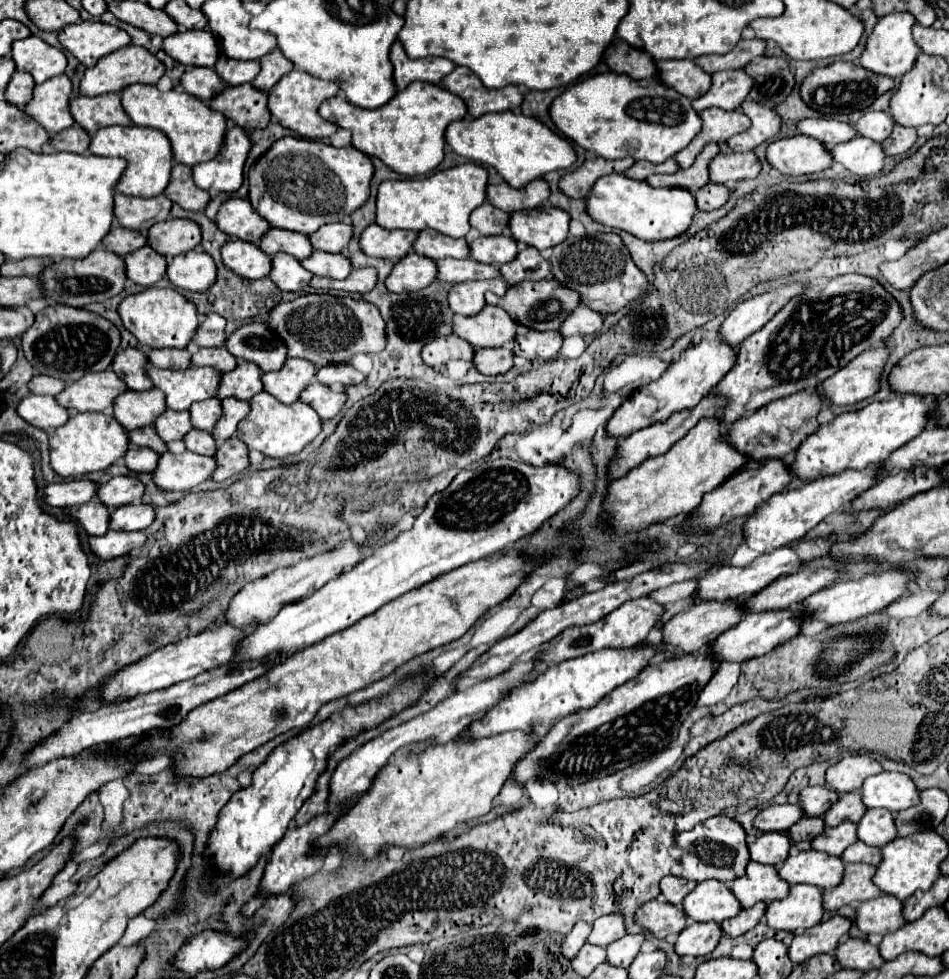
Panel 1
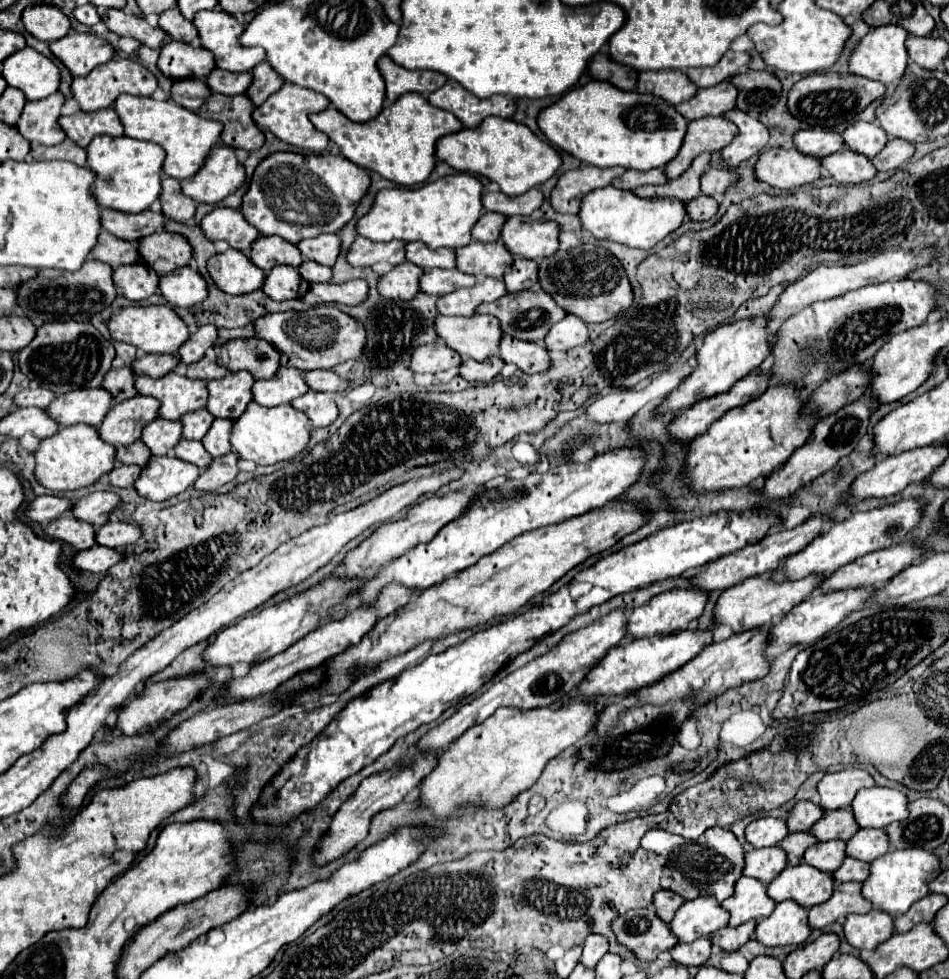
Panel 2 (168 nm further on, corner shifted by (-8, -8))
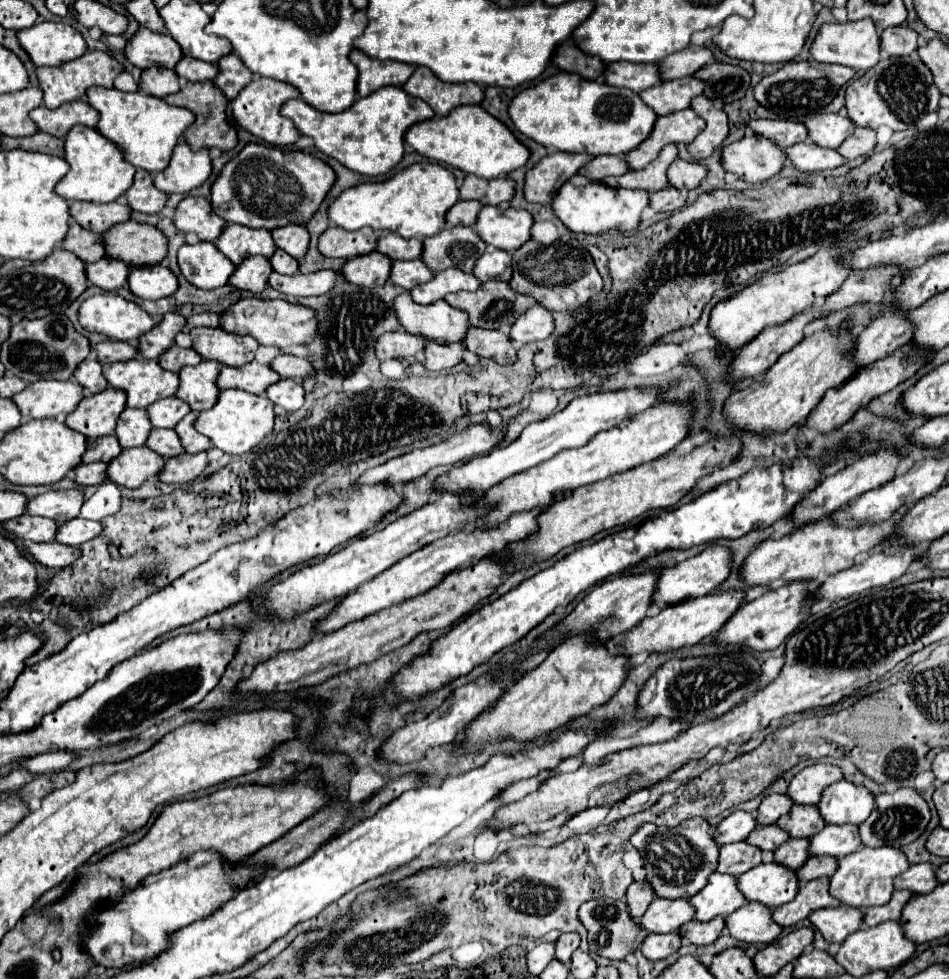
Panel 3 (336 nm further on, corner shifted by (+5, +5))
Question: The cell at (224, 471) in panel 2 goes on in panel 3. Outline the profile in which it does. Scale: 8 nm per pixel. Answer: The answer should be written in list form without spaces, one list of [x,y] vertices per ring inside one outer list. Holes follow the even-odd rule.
[[[183,452],[183,456],[175,456],[169,458],[163,472],[159,472],[161,482],[167,484],[189,484],[193,482],[203,470],[207,468],[207,452],[199,452],[199,454],[187,454]]]

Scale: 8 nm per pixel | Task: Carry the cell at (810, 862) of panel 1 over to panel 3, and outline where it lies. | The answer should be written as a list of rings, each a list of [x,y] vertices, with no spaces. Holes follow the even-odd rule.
[[[771,862],[759,864],[757,868],[741,874],[737,878],[737,886],[747,900],[757,900],[769,908],[777,908],[795,898],[799,892],[799,878],[795,870]]]

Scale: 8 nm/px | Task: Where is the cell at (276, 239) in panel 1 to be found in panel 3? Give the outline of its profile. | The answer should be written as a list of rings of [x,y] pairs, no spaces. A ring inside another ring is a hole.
[[[229,224],[215,244],[237,266],[247,256],[261,254],[261,256],[271,258],[277,250],[275,242],[271,240],[269,230],[253,230],[253,228],[241,226],[241,224]]]

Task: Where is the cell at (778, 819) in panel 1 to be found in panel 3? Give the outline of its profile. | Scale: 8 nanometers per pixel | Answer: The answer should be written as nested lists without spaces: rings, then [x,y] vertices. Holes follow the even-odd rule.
[[[735,810],[731,816],[727,816],[723,822],[719,822],[717,832],[713,834],[713,838],[717,840],[717,844],[741,842],[741,840],[745,840],[755,828],[757,828],[757,824],[755,824],[755,814],[745,812],[745,810]]]

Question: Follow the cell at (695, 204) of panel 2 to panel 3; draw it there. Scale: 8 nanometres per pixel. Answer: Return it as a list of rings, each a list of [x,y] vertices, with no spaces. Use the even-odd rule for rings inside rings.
[[[663,188],[659,192],[651,192],[651,208],[657,212],[675,212],[687,204],[687,196],[677,188]]]

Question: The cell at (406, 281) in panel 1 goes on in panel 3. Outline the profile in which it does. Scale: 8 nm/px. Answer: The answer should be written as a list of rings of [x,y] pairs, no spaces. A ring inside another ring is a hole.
[[[371,252],[365,256],[357,256],[345,262],[343,274],[345,280],[357,286],[383,286],[389,280],[391,260],[381,252]]]

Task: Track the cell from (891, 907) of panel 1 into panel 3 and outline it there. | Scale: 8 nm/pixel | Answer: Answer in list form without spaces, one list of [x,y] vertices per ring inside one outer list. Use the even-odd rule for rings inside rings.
[[[819,908],[809,916],[813,926],[825,936],[827,942],[843,942],[847,936],[863,926],[863,912],[859,908]]]

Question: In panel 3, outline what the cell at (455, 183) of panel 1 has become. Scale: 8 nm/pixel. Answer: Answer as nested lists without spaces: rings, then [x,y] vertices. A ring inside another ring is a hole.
[[[419,162],[383,182],[363,182],[345,190],[329,204],[329,220],[345,230],[369,226],[373,230],[391,230],[403,238],[435,236],[445,228],[445,214],[459,200],[455,176],[437,162]]]

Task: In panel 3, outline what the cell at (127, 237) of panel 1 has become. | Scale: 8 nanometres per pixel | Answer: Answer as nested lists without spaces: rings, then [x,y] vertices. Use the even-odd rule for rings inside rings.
[[[71,220],[71,224],[69,224],[69,232],[63,242],[63,248],[77,254],[85,262],[97,262],[105,256],[103,240],[99,240],[99,234],[79,228],[79,224],[75,224],[75,220]]]

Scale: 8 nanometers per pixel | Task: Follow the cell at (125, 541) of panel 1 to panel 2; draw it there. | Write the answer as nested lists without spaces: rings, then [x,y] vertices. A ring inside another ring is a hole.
[[[94,545],[92,549],[78,551],[74,555],[72,567],[78,571],[88,571],[88,573],[106,573],[118,561],[118,557],[120,557],[120,551]]]

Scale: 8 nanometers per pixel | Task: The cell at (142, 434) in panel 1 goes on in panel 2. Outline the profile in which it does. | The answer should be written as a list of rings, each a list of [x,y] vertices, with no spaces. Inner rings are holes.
[[[134,441],[132,445],[122,445],[116,449],[116,461],[118,463],[124,463],[124,465],[140,465],[144,467],[150,459],[150,453],[148,449],[144,449],[144,443],[142,441]]]

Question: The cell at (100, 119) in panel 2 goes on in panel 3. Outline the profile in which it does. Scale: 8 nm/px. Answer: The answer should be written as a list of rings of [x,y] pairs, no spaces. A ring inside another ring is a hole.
[[[85,100],[67,102],[55,110],[47,106],[39,106],[29,116],[37,122],[41,132],[49,132],[57,138],[63,138],[75,124],[85,124],[95,128],[95,124],[99,122],[99,114],[95,114],[93,108],[89,106],[91,104],[87,104]]]

